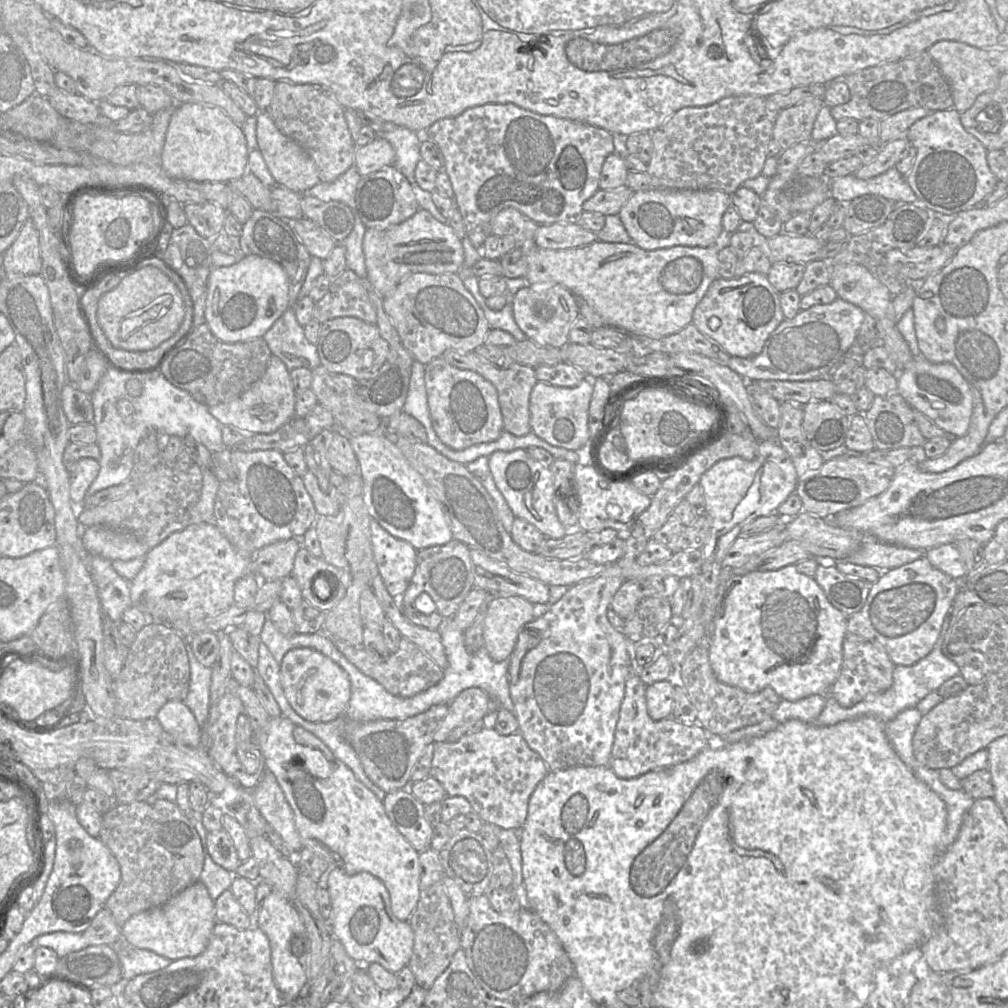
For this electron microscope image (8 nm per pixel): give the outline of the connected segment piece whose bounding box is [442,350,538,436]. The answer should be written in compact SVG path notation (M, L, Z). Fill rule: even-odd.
M457 350L444 353L442 358L452 366L478 373L494 385L503 419L503 431L515 436L525 436L531 432L529 400L531 391L538 382L534 367L513 363L507 368L500 368L482 359L475 352Z

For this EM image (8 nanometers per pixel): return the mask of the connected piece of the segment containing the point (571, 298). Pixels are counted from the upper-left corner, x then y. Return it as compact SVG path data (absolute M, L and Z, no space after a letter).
M554 284L547 290L521 288L510 294L509 303L518 327L527 339L541 346L563 347L569 343L570 329L580 316L577 297L559 284Z

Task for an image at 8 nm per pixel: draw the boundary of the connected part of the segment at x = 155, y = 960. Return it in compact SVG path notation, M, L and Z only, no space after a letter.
M126 942L111 946L116 946L122 969L122 978L116 985L124 985L138 975L163 969L172 962L152 951L135 948Z

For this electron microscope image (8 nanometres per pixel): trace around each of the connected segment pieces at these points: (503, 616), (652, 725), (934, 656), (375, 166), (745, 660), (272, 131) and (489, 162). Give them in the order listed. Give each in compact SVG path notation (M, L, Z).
M515 595L495 596L484 611L483 638L485 650L495 661L509 660L523 627L546 612L549 604L540 606Z
M632 675L626 681L608 765L622 779L636 778L654 770L687 762L711 747L712 737L698 723L686 725L672 718L653 720L647 710L646 688L647 685L638 675Z
M940 634L935 646L926 657L911 666L895 666L893 683L888 690L873 694L853 707L843 707L835 699L828 697L824 709L813 723L826 727L863 716L874 716L886 723L905 709L915 708L925 696L937 691L945 681L960 675L959 667L942 652L942 645L947 645L948 642L949 640L944 640L943 635Z
M376 137L365 146L357 147L354 166L361 176L365 176L388 166L393 166L395 151L385 139Z
M795 565L774 571L732 575L725 587L720 588L719 614L710 627L707 640L711 668L720 682L749 693L770 688L789 701L815 694L829 695L842 666L847 618L828 601L815 579L801 574Z
M259 111L256 118L258 149L262 153L276 183L301 195L317 185L320 182L318 172L307 152L278 129L267 111Z
M486 104L469 108L456 117L436 121L421 135L437 144L443 154L444 172L451 181L454 200L465 223L466 237L477 249L491 234L492 219L503 209L513 208L539 225L575 223L577 216L583 212L584 202L600 189L599 179L606 157L615 154L614 135L603 129L555 116L539 115L514 104Z

